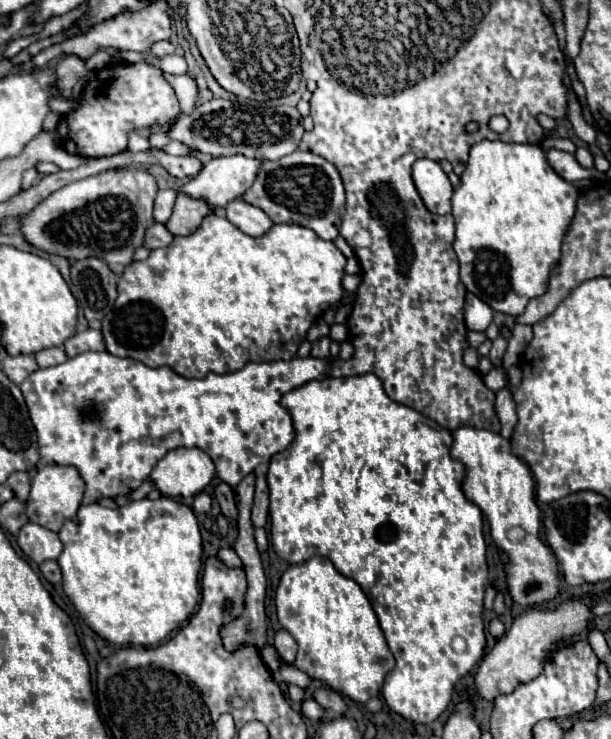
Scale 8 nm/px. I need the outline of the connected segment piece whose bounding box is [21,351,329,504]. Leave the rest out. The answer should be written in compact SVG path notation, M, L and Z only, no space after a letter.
M87 351L61 365L37 369L23 383L21 391L29 407L29 417L37 429L39 455L43 465L75 465L87 485L84 504L101 497L127 495L139 487L153 471L155 463L175 447L199 447L211 455L219 479L235 487L259 463L267 463L275 453L285 451L293 439L289 413L279 405L281 397L313 379L325 377L327 359L291 359L271 363L247 363L235 373L207 373L205 379L185 379L171 367L151 369L135 359L119 359L107 351Z

